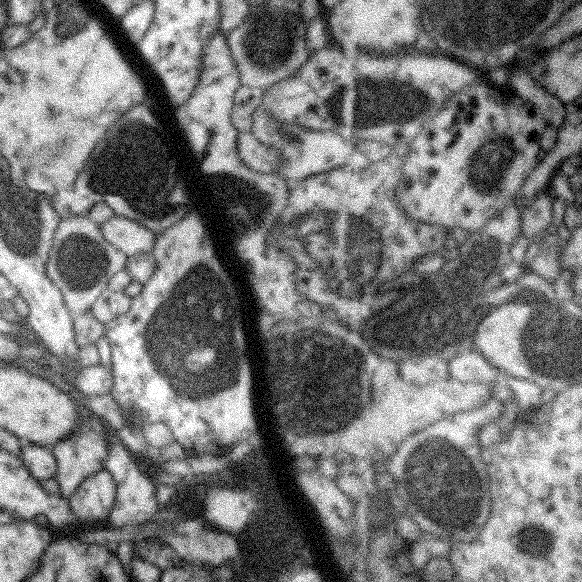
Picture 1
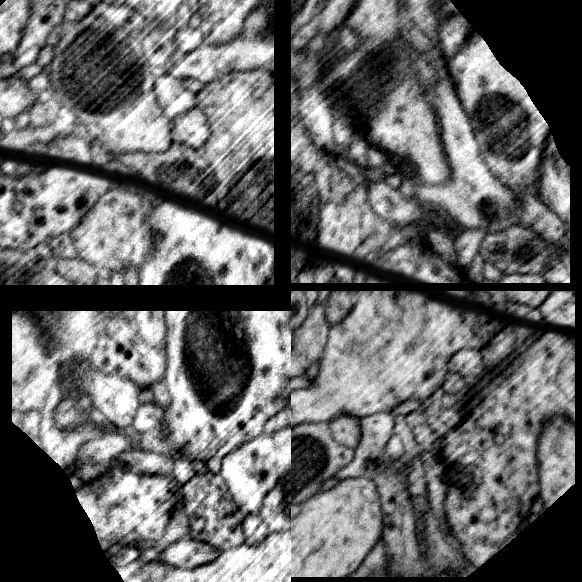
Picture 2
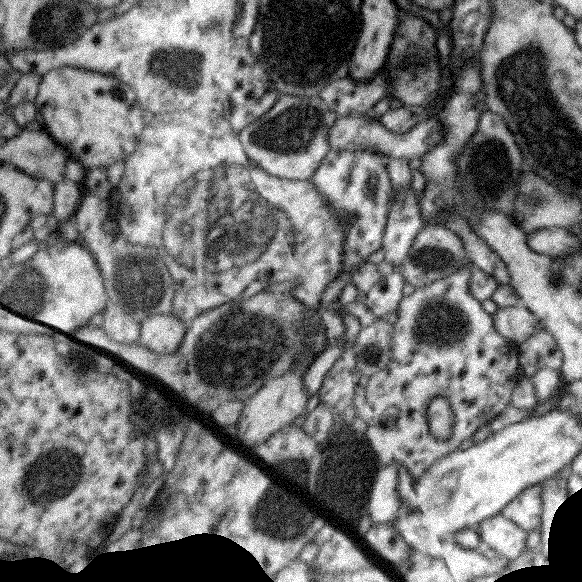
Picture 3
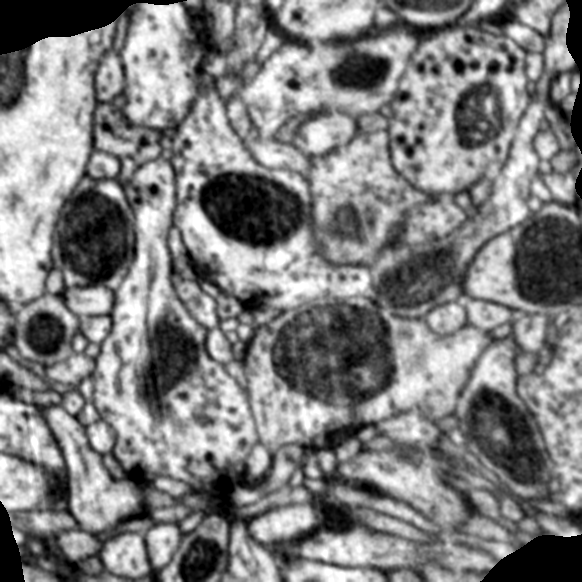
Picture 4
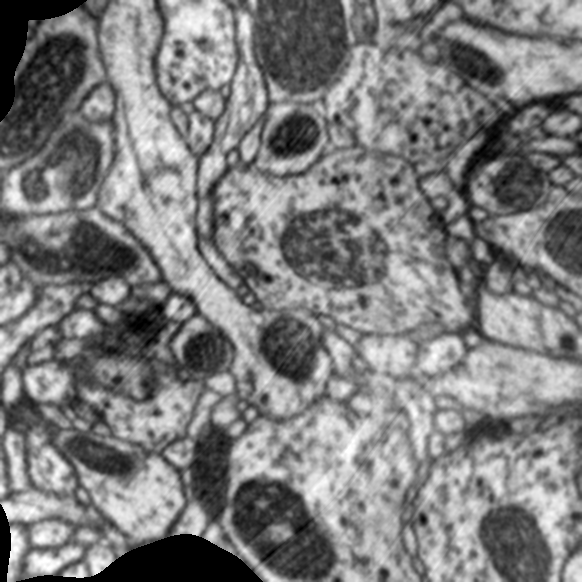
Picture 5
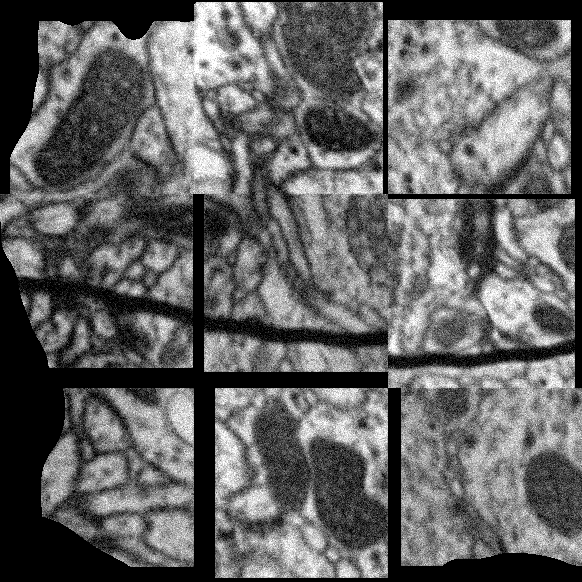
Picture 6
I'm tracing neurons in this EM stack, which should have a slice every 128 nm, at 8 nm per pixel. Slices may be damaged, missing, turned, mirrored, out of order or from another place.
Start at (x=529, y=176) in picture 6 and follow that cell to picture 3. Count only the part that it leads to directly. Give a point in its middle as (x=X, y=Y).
(x=30, y=153)

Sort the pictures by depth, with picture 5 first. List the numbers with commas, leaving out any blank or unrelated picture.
5, 6, 3, 1, 4, 2

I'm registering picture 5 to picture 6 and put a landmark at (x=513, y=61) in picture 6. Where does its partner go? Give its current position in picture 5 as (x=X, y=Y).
(x=495, y=103)

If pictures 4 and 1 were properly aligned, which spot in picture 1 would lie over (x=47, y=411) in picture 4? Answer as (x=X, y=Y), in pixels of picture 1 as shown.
(x=60, y=337)

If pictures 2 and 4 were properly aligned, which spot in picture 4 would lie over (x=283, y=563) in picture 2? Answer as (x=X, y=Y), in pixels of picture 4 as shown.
(x=46, y=180)

